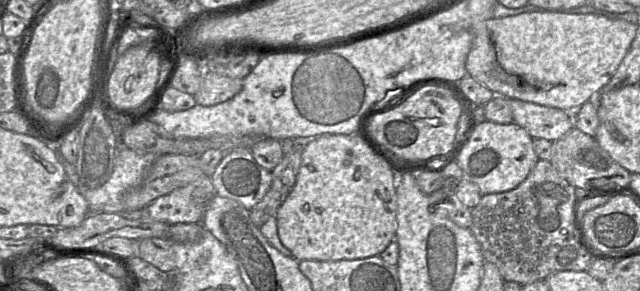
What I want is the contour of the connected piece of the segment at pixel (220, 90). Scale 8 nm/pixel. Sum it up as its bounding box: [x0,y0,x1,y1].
[194,67,243,106]

